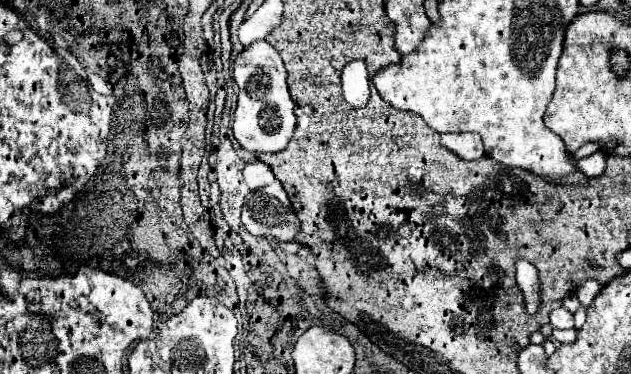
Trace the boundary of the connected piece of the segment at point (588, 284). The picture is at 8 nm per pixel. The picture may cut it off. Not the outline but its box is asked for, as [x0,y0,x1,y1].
[575,280,601,308]

